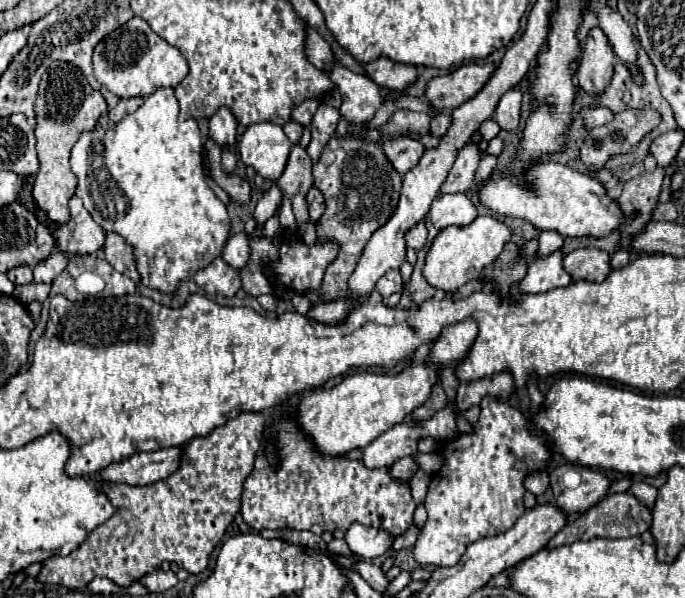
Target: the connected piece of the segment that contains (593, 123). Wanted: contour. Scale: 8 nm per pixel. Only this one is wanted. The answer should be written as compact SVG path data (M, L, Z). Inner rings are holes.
M597 105L597 107L583 107L581 117L583 117L585 129L593 129L599 125L607 125L613 119L613 113L607 107Z

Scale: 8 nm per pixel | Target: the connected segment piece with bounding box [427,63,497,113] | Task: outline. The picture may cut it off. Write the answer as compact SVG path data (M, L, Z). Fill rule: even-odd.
M467 63L443 77L435 77L427 83L427 99L439 113L451 113L479 93L495 69L493 63Z

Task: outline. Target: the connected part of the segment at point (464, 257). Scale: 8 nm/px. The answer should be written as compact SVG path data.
M485 215L477 217L473 223L465 227L451 225L439 233L439 237L433 241L431 251L427 255L423 275L435 289L443 291L457 291L461 285L465 285L471 279L477 279L483 275L483 269L491 265L503 251L503 247L513 239L513 231L499 219Z

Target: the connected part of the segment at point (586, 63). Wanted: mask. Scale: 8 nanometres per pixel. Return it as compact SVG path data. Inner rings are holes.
M593 27L583 43L583 55L579 59L579 87L589 93L603 93L611 83L613 59L615 51L607 35L599 27Z

